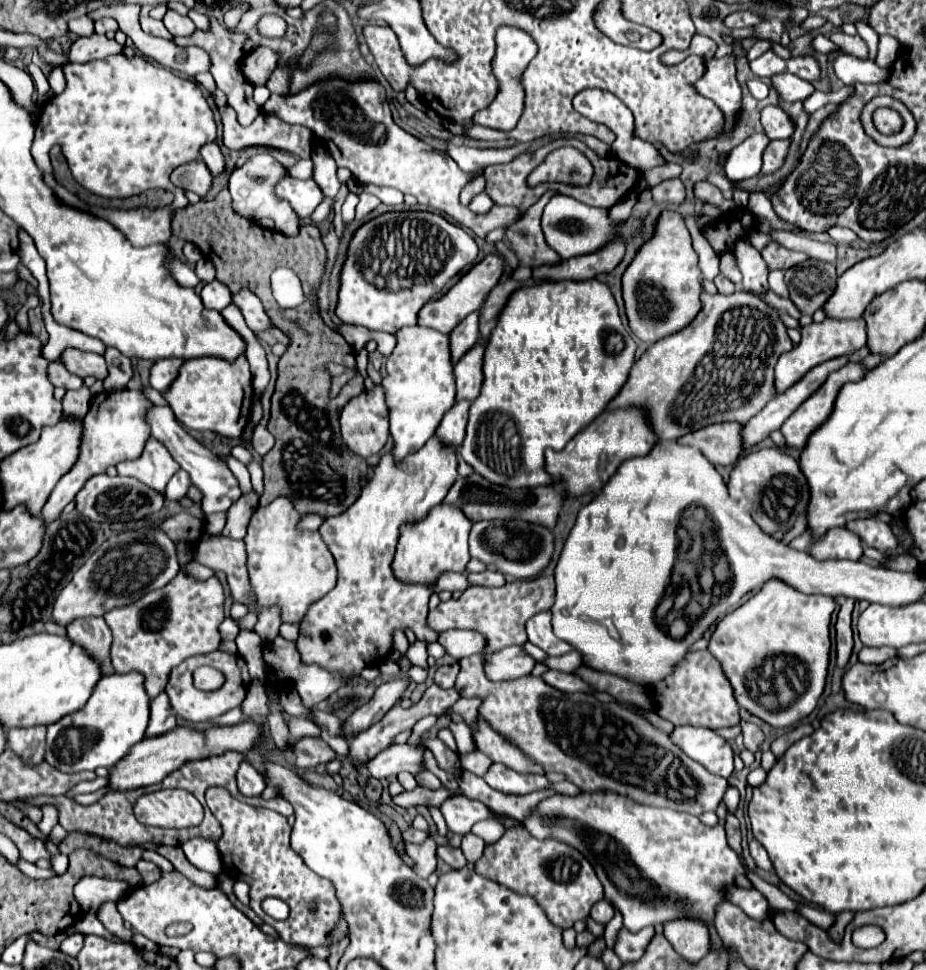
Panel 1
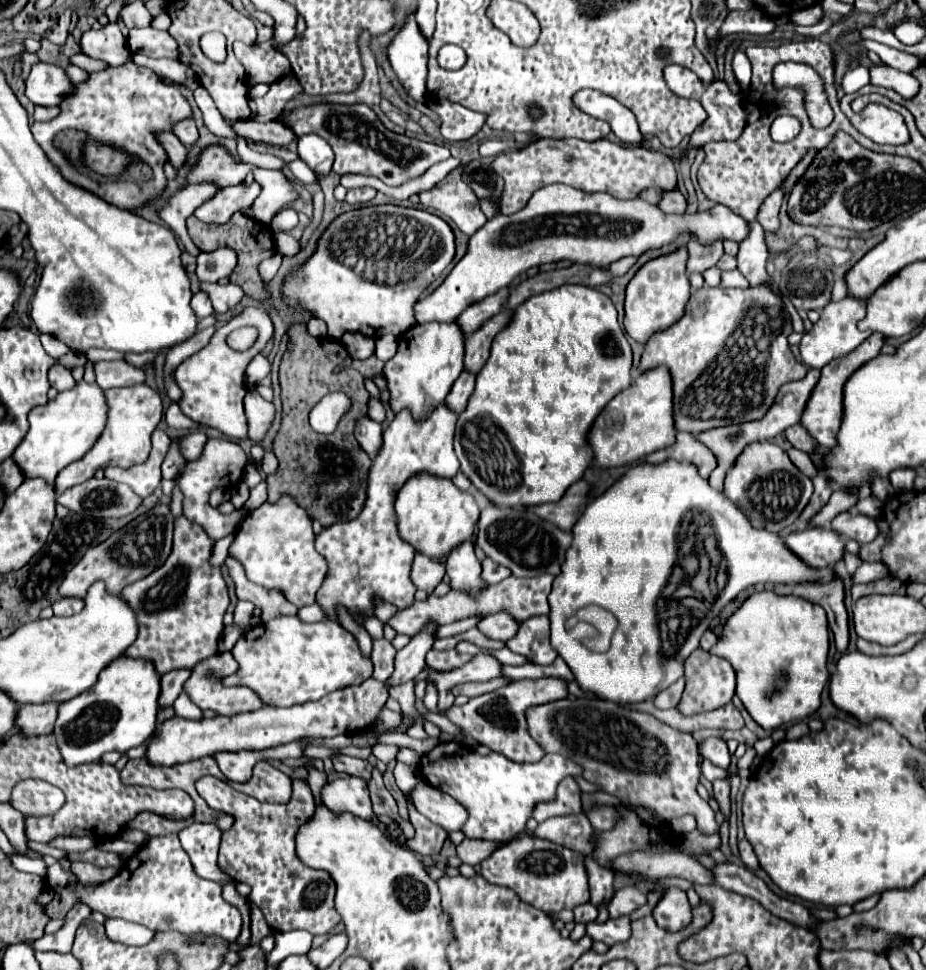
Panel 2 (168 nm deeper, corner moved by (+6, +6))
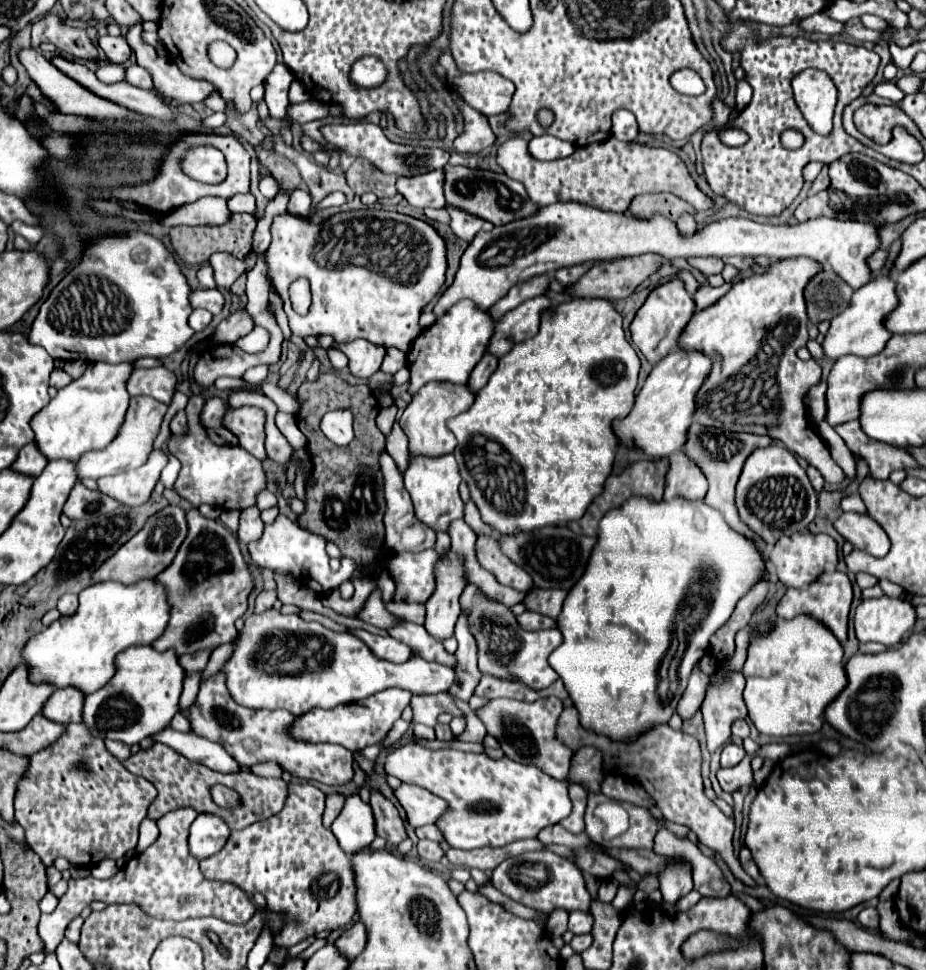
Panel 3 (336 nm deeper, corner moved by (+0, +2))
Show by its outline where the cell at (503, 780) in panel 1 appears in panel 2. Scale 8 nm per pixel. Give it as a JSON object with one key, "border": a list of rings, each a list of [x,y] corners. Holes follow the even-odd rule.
{"border":[[[438,743],[420,759],[420,773],[432,787],[452,795],[468,809],[468,821],[462,831],[466,837],[488,841],[510,841],[524,831],[532,807],[538,801],[548,801],[556,793],[556,785],[568,775],[580,775],[582,769],[574,761],[560,755],[546,755],[536,763],[514,763],[499,753],[478,755],[472,749],[450,743]]]}

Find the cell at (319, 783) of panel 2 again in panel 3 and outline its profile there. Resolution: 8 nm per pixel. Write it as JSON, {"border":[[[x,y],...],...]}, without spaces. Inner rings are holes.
{"border":[[[339,793],[326,796],[325,810],[322,816],[322,823],[326,828],[330,828],[333,821],[341,812],[345,803],[345,797]]]}

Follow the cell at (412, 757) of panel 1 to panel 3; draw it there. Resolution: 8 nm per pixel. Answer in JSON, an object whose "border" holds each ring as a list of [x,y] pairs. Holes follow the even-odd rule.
{"border":[[[358,795],[348,797],[342,813],[330,829],[346,855],[360,853],[374,841],[374,815],[370,805]]]}

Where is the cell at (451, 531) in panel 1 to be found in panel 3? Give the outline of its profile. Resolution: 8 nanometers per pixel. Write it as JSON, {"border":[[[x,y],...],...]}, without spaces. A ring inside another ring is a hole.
{"border":[[[452,453],[440,457],[412,457],[404,473],[404,485],[412,497],[416,517],[432,529],[446,531],[454,519],[460,519],[464,515],[464,503],[458,495],[460,473]]]}

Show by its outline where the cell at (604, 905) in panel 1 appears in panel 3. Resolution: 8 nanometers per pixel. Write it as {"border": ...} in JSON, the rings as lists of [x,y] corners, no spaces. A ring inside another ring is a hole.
{"border":[[[572,911],[570,913],[570,921],[568,921],[568,931],[572,931],[574,935],[582,935],[582,933],[590,933],[592,931],[592,915],[590,913],[582,913],[582,911]]]}

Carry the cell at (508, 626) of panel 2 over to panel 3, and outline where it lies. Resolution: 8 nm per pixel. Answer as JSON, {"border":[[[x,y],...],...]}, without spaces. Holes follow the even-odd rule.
{"border":[[[526,611],[526,613],[518,615],[518,623],[520,623],[524,629],[528,629],[528,631],[552,629],[552,627],[556,627],[556,619],[544,617],[542,613],[532,613],[532,611]]]}

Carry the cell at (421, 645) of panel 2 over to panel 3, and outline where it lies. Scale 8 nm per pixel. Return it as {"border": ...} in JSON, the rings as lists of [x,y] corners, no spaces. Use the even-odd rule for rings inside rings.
{"border":[[[448,551],[440,555],[436,563],[436,591],[426,603],[426,631],[444,641],[454,635],[454,625],[462,613],[460,609],[460,593],[468,585],[464,573],[464,561],[456,557],[456,553]]]}

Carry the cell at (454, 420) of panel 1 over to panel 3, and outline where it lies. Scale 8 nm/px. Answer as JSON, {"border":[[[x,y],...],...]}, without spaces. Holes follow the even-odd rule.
{"border":[[[486,353],[486,355],[478,361],[478,365],[474,367],[474,371],[472,371],[472,375],[470,375],[470,381],[468,381],[468,385],[470,385],[470,389],[472,389],[474,393],[480,391],[480,389],[486,385],[488,377],[496,371],[496,365],[498,365],[498,357],[496,357],[496,355],[490,355],[490,353]]]}

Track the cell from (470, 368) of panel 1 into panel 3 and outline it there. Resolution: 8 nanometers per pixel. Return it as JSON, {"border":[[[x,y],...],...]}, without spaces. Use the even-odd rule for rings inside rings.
{"border":[[[540,295],[540,297],[524,301],[516,309],[508,311],[496,323],[496,331],[490,339],[488,353],[502,357],[504,353],[508,353],[514,347],[514,341],[522,343],[522,341],[530,339],[532,335],[536,335],[540,329],[542,313],[550,311],[552,307],[554,307],[552,301],[546,295]]]}

